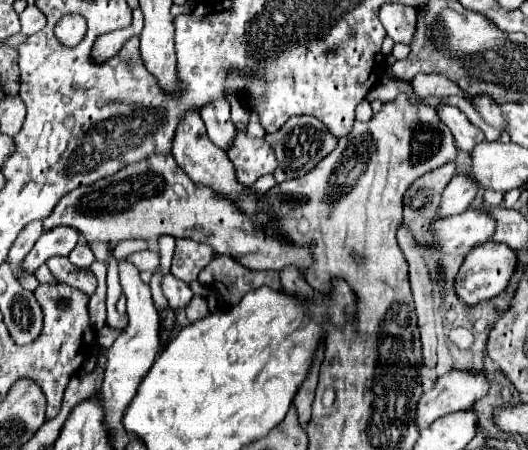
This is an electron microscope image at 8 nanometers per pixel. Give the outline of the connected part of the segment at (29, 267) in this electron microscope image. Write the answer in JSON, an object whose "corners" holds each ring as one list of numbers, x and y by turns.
{"corners":[[54,227,38,239,38,243,32,247,32,251,26,255,26,259,18,265,18,269,26,275,34,275,36,269,54,255,70,255,70,251,80,241,80,235,72,227]]}

